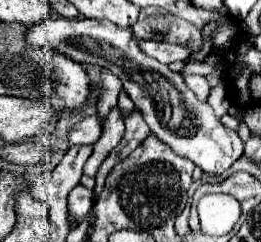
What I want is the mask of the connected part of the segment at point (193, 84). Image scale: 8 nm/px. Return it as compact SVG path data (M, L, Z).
M186 75L186 77L184 77L184 81L186 81L188 89L192 89L192 91L196 93L198 101L202 101L202 103L206 103L206 101L208 101L210 85L208 85L206 77L202 77L202 75Z

